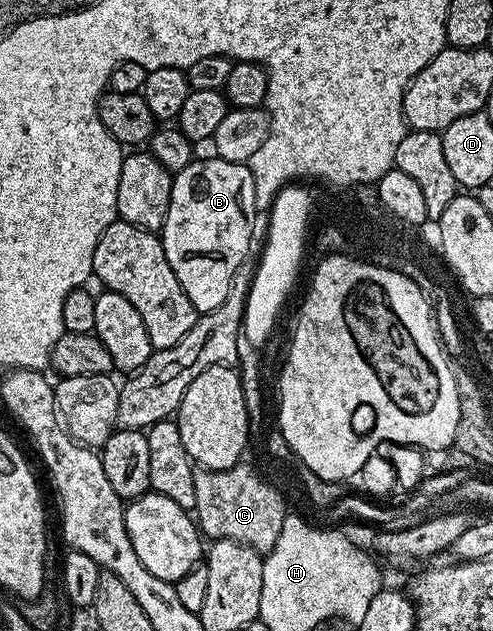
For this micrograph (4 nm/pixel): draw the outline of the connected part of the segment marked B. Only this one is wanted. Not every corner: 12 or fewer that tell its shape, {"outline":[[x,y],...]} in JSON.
{"outline":[[247,164],[175,174],[162,240],[197,314],[249,260]]}

